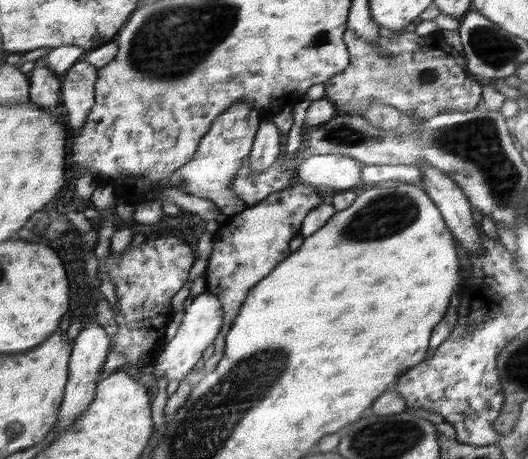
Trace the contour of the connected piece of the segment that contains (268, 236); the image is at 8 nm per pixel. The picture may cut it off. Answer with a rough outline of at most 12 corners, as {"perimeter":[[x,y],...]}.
{"perimeter":[[300,181],[221,226],[203,275],[223,304],[210,374],[252,287],[326,201]]}

